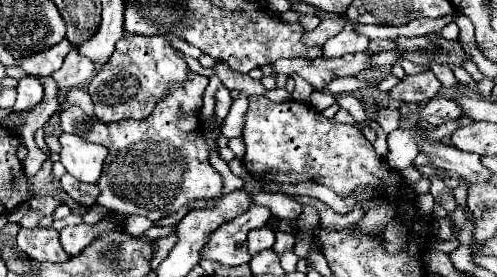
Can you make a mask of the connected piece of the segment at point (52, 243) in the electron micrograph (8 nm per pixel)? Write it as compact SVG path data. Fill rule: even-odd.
M21 229L17 235L17 249L35 261L49 261L55 259L69 259L69 255L61 249L59 233L51 229Z

